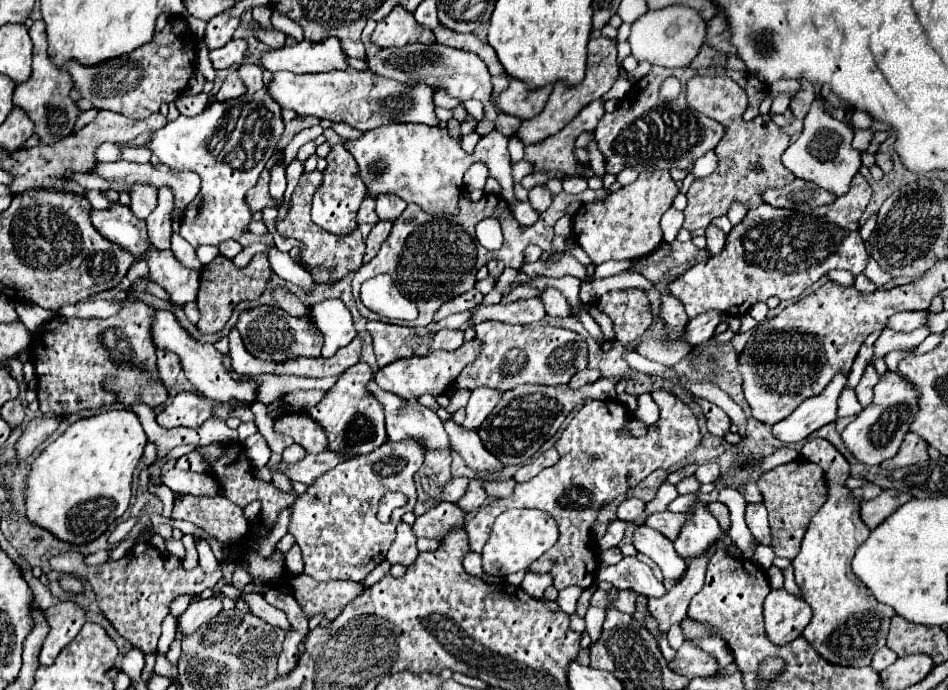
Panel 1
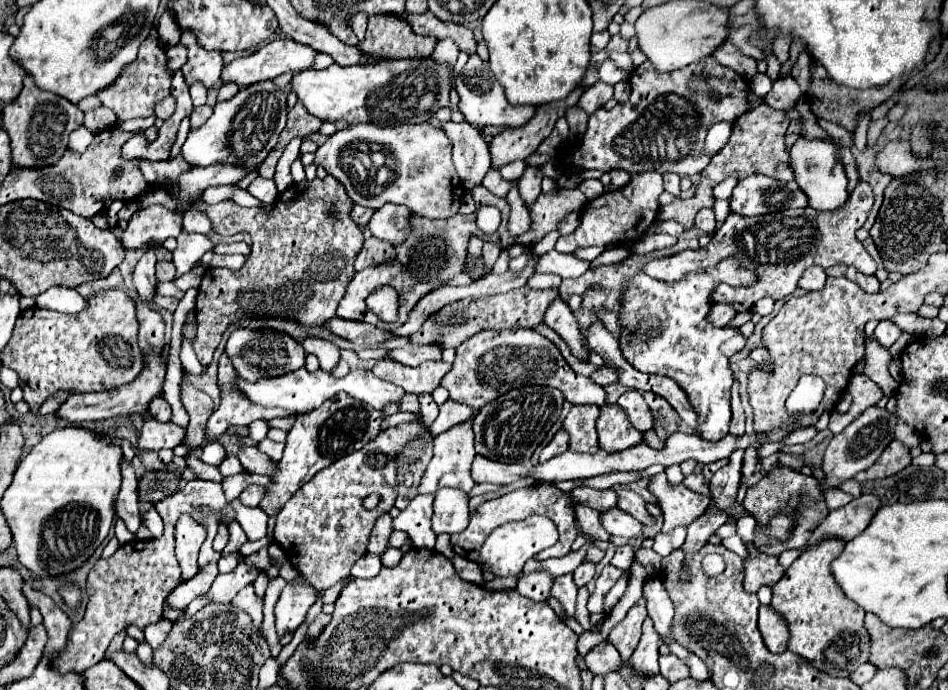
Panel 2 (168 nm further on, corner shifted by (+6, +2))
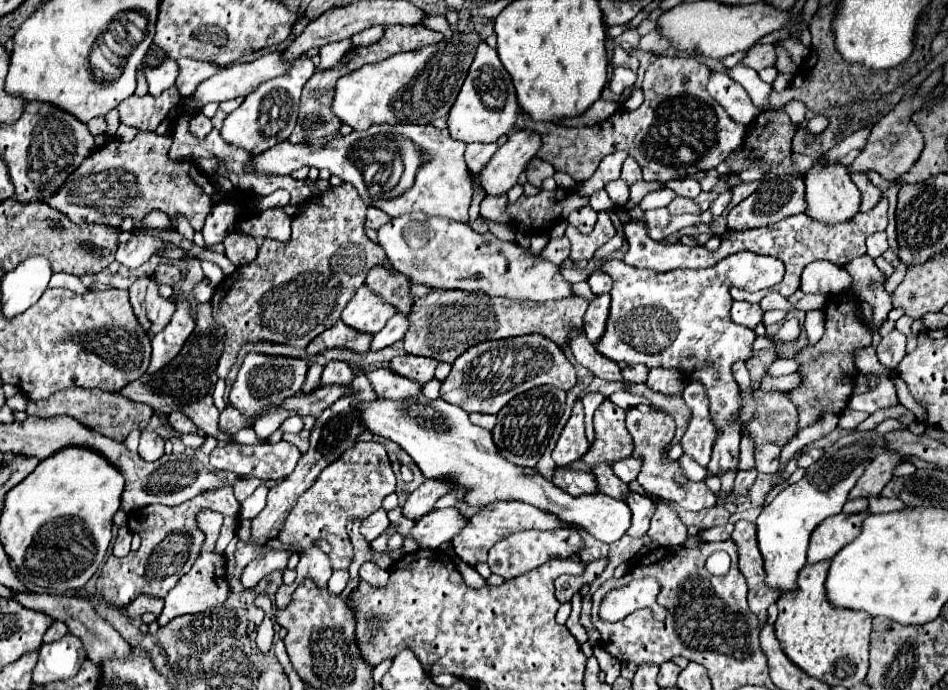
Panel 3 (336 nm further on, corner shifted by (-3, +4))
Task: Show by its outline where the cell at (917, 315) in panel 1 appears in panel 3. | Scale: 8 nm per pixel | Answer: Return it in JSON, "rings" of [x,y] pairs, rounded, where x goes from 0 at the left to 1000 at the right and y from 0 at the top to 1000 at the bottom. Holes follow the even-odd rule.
{"rings":[[[946,477],[934,486],[925,500],[925,517],[936,535],[940,535],[938,538],[940,546],[946,543],[946,529],[955,517],[955,486]]]}

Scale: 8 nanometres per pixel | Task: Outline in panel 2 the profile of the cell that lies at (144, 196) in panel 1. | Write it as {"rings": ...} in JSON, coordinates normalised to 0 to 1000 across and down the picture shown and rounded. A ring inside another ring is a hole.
{"rings":[[[162,297],[139,312],[127,349],[133,364],[156,361],[160,355],[169,358],[177,343],[186,346],[190,335],[192,335],[192,309]]]}

